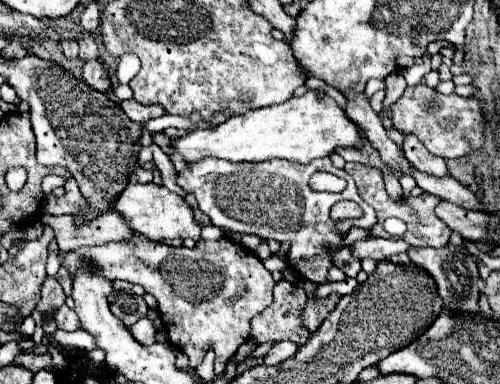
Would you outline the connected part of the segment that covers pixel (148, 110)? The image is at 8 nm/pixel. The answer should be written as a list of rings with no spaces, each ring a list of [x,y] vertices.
[[[133,98],[121,102],[121,110],[123,110],[133,122],[139,122],[139,124],[145,124],[145,122],[151,120],[151,118],[157,118],[157,116],[163,116],[163,114],[165,114],[163,108],[159,108],[159,106],[141,106],[141,104],[135,102]]]

